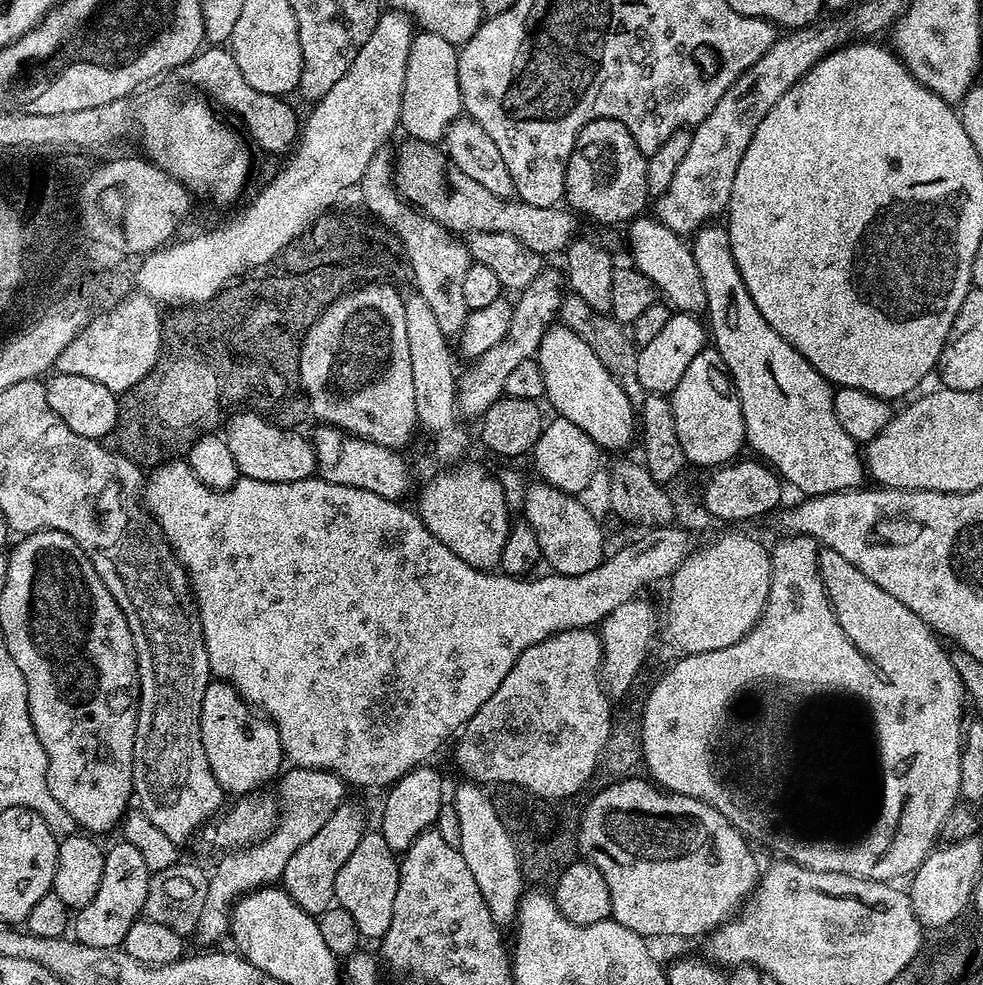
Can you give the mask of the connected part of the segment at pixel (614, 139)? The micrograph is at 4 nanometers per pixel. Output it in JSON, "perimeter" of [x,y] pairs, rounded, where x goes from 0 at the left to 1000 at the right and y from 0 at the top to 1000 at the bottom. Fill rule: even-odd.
{"perimeter":[[[608,120],[592,128],[586,138],[574,182],[577,206],[591,220],[599,219],[610,227],[638,228],[658,212],[655,211],[658,207],[660,210],[661,200],[657,193],[658,168],[655,155],[649,152],[645,140],[637,132],[637,128],[633,128],[633,124]]]}

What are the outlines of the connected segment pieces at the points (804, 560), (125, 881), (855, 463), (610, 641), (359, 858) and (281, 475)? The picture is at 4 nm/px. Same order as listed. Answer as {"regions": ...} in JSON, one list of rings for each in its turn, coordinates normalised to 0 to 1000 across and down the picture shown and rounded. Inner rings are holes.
{"regions":[[[[802,542],[797,546],[799,548],[791,549],[789,557],[786,555],[783,560],[785,565],[783,603],[781,604],[777,621],[773,624],[772,631],[769,632],[754,650],[747,652],[747,656],[739,656],[734,660],[726,660],[725,662],[700,664],[692,668],[696,670],[690,671],[689,674],[664,696],[663,704],[660,705],[659,712],[655,715],[655,727],[652,726],[650,728],[654,779],[656,781],[659,779],[660,786],[658,785],[658,787],[662,789],[674,803],[688,804],[691,808],[701,808],[702,810],[713,812],[722,818],[726,818],[752,845],[757,846],[758,850],[764,851],[767,855],[769,853],[777,859],[789,865],[793,865],[789,867],[805,873],[807,877],[815,877],[817,881],[832,883],[833,885],[856,885],[862,889],[872,889],[878,893],[911,895],[915,889],[920,889],[920,891],[927,890],[933,876],[937,873],[941,873],[945,865],[949,864],[950,858],[953,856],[956,848],[956,841],[959,839],[960,834],[962,834],[962,828],[967,825],[968,820],[972,819],[978,811],[977,756],[983,738],[983,726],[981,727],[983,704],[977,691],[977,685],[975,684],[975,680],[970,680],[967,665],[965,665],[963,661],[960,663],[959,656],[961,657],[961,655],[954,649],[953,643],[949,642],[943,634],[940,634],[938,627],[934,627],[934,623],[930,623],[922,615],[918,615],[918,611],[914,611],[914,607],[901,603],[901,599],[897,599],[892,593],[885,591],[885,587],[881,587],[881,583],[877,583],[877,579],[873,579],[868,573],[861,571],[861,566],[857,566],[857,562],[844,558],[840,553],[834,552],[823,544]],[[855,634],[879,634],[875,638],[875,650],[877,653],[883,654],[883,666],[878,666],[878,664],[875,663],[874,656],[863,647],[862,640]]],[[[126,853],[123,857],[116,858],[114,862],[111,860],[106,866],[104,899],[100,899],[100,908],[96,908],[92,920],[80,923],[76,927],[76,953],[87,960],[123,961],[132,940],[136,940],[136,936],[143,933],[149,908],[153,904],[155,886],[156,882],[151,881],[151,873],[140,858]]],[[[721,225],[711,231],[703,241],[702,251],[710,278],[714,278],[714,290],[718,290],[718,324],[722,334],[722,345],[726,348],[726,356],[734,363],[741,374],[741,381],[749,391],[749,399],[753,402],[753,411],[757,421],[757,445],[760,454],[766,455],[774,468],[780,469],[791,480],[799,492],[807,491],[819,505],[839,504],[845,499],[864,499],[866,495],[874,495],[881,487],[881,472],[872,448],[857,437],[857,428],[852,428],[852,420],[848,420],[846,407],[847,391],[839,386],[779,323],[767,311],[767,303],[763,303],[763,294],[755,286],[755,278],[747,266],[747,258],[743,254],[743,242],[740,230],[731,226]]],[[[648,607],[629,615],[629,619],[621,619],[616,627],[608,636],[610,655],[612,656],[612,668],[610,669],[610,691],[614,693],[614,701],[620,708],[635,707],[643,698],[651,677],[659,670],[659,661],[663,658],[663,649],[667,646],[667,621],[663,613],[656,607]]],[[[385,843],[371,844],[368,855],[356,867],[356,872],[348,883],[344,883],[342,892],[341,917],[351,922],[364,939],[367,951],[374,950],[379,956],[386,955],[397,944],[397,934],[401,932],[401,912],[405,912],[407,894],[407,873],[404,866],[393,855]]],[[[244,422],[244,425],[239,426],[236,430],[236,443],[231,449],[245,484],[264,489],[303,489],[314,486],[321,479],[321,462],[317,456],[317,448],[312,442],[301,446],[301,443],[291,439],[282,439],[268,427],[260,426],[258,422]]]]}

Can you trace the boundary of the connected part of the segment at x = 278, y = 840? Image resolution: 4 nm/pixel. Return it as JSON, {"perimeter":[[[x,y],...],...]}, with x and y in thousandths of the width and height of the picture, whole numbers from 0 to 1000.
{"perimeter":[[[294,779],[284,789],[285,804],[283,812],[285,825],[280,843],[269,853],[237,864],[215,886],[210,908],[210,920],[205,922],[205,932],[201,936],[197,950],[203,953],[208,960],[220,960],[227,950],[231,951],[236,937],[236,924],[245,911],[288,894],[291,875],[299,871],[299,863],[303,863],[311,855],[319,851],[332,837],[340,822],[351,813],[352,797],[339,784],[320,780]]]}

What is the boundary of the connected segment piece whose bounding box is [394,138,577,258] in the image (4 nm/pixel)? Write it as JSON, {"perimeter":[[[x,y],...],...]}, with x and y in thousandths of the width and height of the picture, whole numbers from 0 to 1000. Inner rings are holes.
{"perimeter":[[[414,141],[408,148],[407,154],[404,153],[401,169],[403,188],[407,197],[417,207],[461,237],[519,238],[519,242],[527,242],[527,246],[531,246],[551,262],[557,262],[561,256],[573,257],[587,239],[587,220],[577,210],[548,211],[539,209],[528,201],[520,203],[507,201],[507,197],[494,193],[490,185],[482,185],[482,181],[475,180],[470,173],[467,173],[457,161],[455,153],[447,147]]]}

